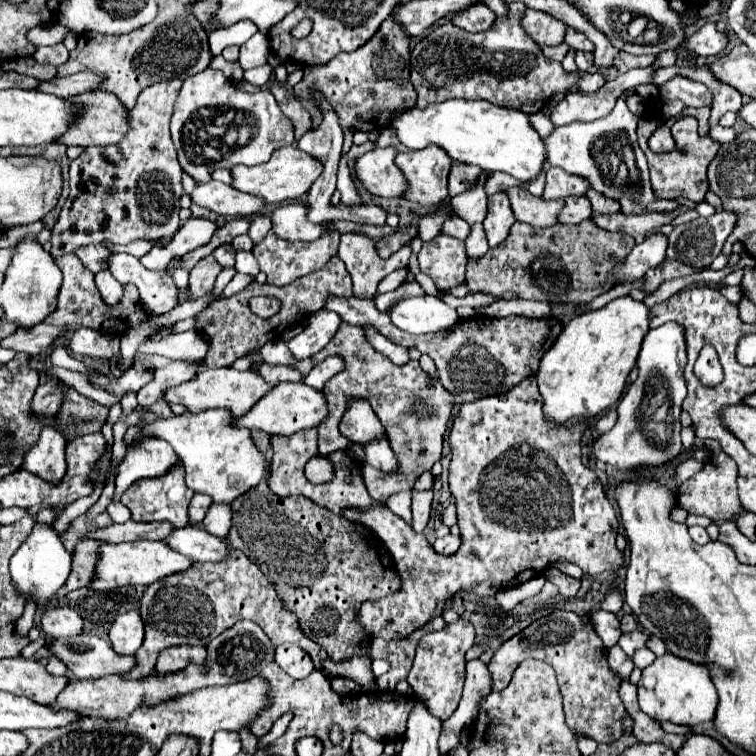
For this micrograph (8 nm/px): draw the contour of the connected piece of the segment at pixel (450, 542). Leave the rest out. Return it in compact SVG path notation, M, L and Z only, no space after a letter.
M458 535L440 537L440 539L436 539L436 543L434 543L434 549L436 549L438 553L444 553L444 555L456 553L458 547L460 547L460 537L458 537Z

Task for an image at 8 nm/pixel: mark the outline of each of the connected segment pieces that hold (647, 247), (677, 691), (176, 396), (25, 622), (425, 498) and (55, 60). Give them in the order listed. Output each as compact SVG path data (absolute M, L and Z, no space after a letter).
M664 233L648 235L642 243L638 243L630 251L628 259L622 265L616 265L614 273L618 277L618 283L636 281L644 277L650 267L656 267L666 259L666 249L668 249L668 235Z
M662 655L652 665L642 669L638 683L640 709L656 721L672 721L676 725L698 725L712 723L718 707L718 693L710 675L712 667L692 663L678 655Z
M204 367L194 379L178 385L178 387L170 387L164 393L164 399L168 403L182 403L188 407L188 411L192 413L202 413L206 409L230 409L232 415L236 417L244 417L270 389L274 389L274 385L266 383L264 377L254 371L236 371L232 367L222 367L222 369L208 369Z
M30 599L25 605L23 615L20 617L20 620L17 621L16 632L18 635L27 635L29 630L33 627L36 614L35 611L36 606L34 605L34 601Z
M433 491L412 492L412 516L416 520L417 532L423 532L430 519Z
M56 43L56 45L50 45L50 47L36 47L32 57L40 65L60 67L62 63L68 61L68 49L64 47L64 43Z

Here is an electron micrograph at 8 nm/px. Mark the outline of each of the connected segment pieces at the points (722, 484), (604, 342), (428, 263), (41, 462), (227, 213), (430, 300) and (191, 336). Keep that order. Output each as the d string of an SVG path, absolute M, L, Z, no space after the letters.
M714 447L714 459L710 459L694 477L690 477L686 483L680 485L678 503L690 513L706 515L714 523L728 521L738 511L738 495L736 495L736 477L738 477L738 465L736 461L726 455L720 447Z
M626 295L564 325L556 343L544 353L536 375L540 393L544 395L546 419L564 423L570 417L594 417L614 405L622 395L628 373L636 365L642 339L650 329L648 323L650 317L644 301Z
M438 235L434 241L424 243L418 253L420 271L432 277L438 289L452 289L466 281L466 247L464 241L450 235Z
M42 427L38 441L24 455L24 467L52 483L58 483L66 473L64 437L54 427Z
M222 181L198 183L190 197L194 203L208 207L220 217L254 217L268 207L266 199L238 191L236 187Z
M432 295L402 299L396 307L392 307L390 317L396 327L412 335L440 333L450 329L458 321L456 311L448 307L440 297Z
M184 331L170 335L158 343L146 341L140 345L140 353L156 353L170 359L182 359L182 361L202 361L210 349L210 343L206 337L200 337L196 331Z

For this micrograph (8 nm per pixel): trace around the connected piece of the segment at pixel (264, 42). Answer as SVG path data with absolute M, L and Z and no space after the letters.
M256 33L248 43L240 47L240 65L244 69L252 69L258 65L264 65L268 61L270 47L268 47L268 37L264 33Z

